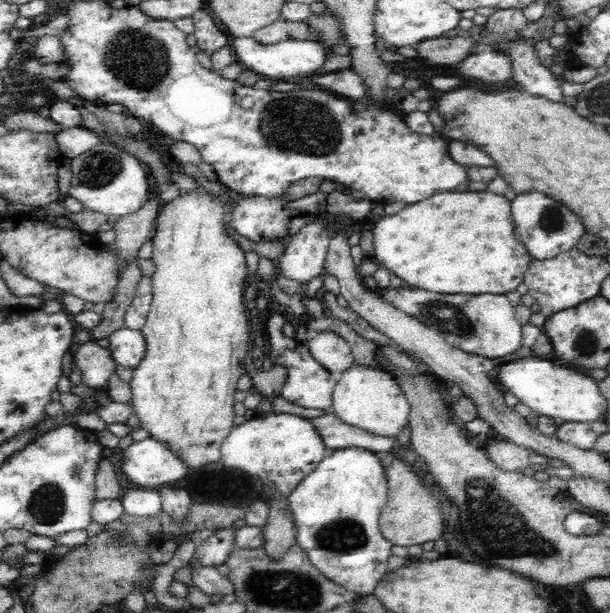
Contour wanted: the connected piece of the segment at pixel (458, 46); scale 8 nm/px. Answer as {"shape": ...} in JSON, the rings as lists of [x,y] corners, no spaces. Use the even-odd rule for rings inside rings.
{"shape":[[[464,36],[440,37],[420,42],[414,47],[420,60],[438,67],[454,65],[472,56],[472,52],[476,52],[476,41],[473,38],[464,38]]]}

